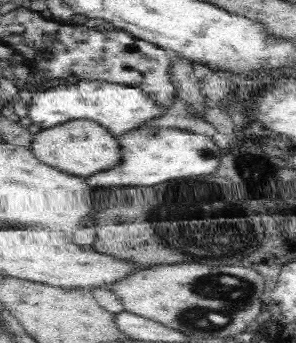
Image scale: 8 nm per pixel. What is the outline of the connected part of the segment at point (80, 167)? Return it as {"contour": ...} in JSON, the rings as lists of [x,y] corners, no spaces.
{"contour":[[[71,120],[49,129],[39,130],[32,135],[28,148],[31,153],[49,167],[87,179],[91,174],[113,169],[121,163],[122,154],[114,135],[96,122],[90,120]]]}

